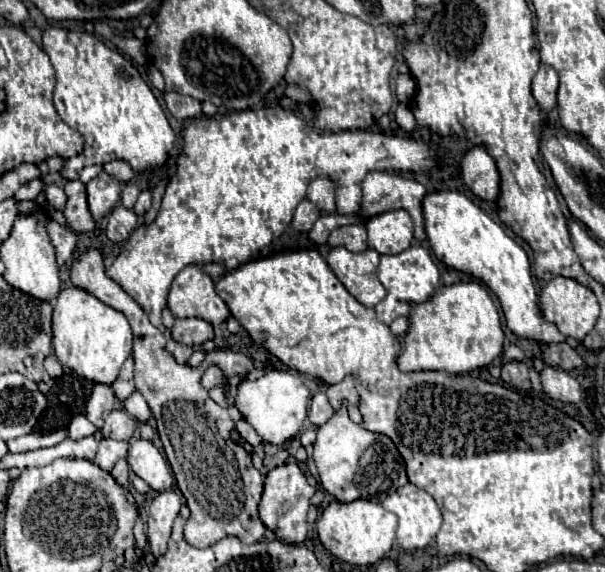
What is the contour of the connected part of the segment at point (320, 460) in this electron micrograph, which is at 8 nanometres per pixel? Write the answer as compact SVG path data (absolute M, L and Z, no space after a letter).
M342 406L324 426L318 428L318 438L314 442L314 462L324 490L338 502L352 502L358 498L382 502L388 496L388 490L400 478L398 466L404 466L404 460L390 438L368 432L354 424L348 418L346 406Z

